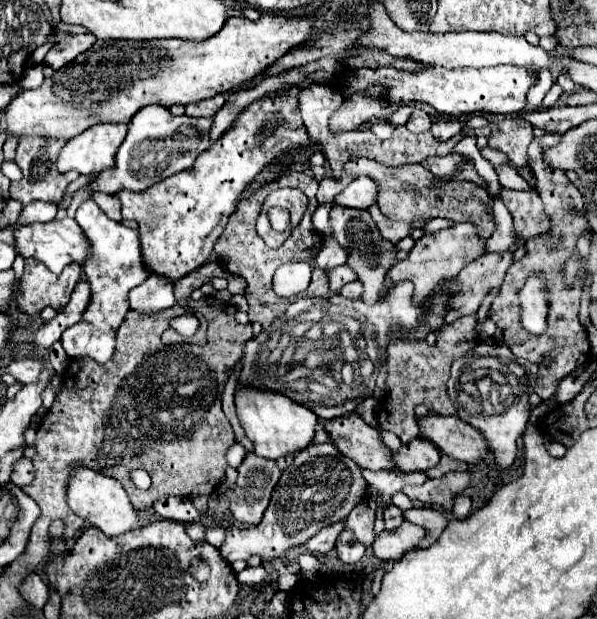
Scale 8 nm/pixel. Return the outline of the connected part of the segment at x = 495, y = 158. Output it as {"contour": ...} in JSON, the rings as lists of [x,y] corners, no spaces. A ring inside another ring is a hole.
{"contour":[[[490,145],[488,147],[484,147],[484,149],[480,149],[480,153],[496,167],[496,165],[502,165],[502,163],[508,163],[508,157],[502,153],[502,151],[496,151],[496,149],[492,149]]]}

